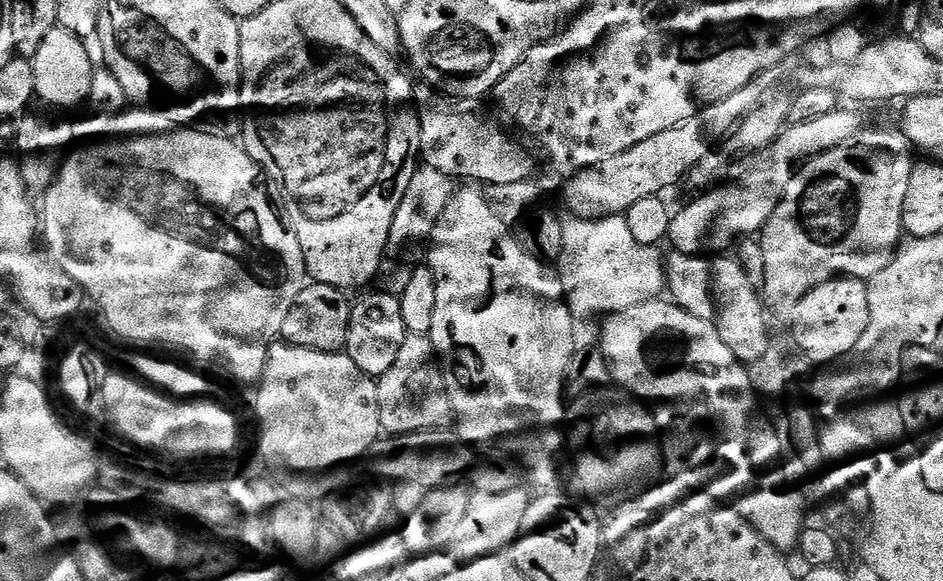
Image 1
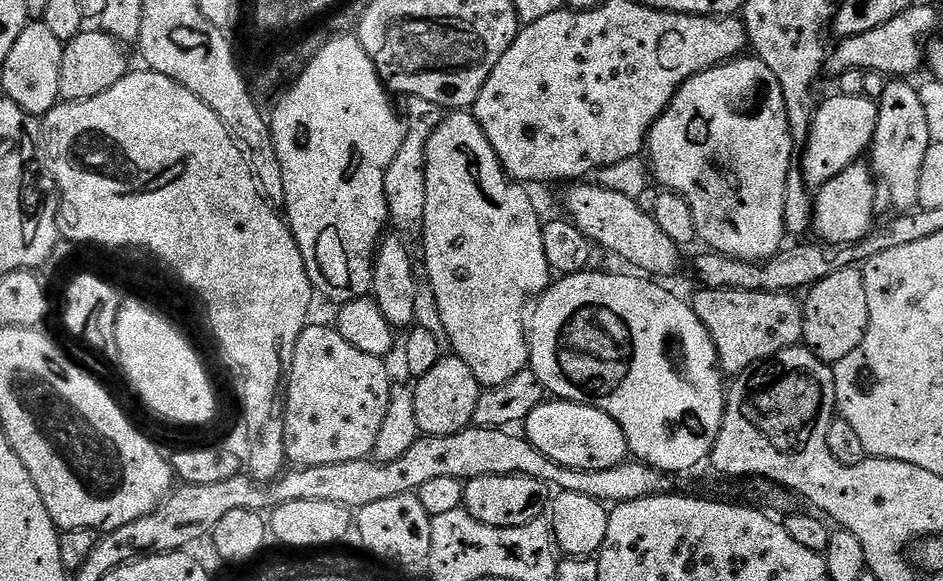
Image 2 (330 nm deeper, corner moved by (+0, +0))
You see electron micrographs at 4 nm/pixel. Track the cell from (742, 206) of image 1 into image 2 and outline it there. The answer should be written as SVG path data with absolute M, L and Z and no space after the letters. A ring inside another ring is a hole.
M833 94L829 100L821 99L818 107L811 113L812 125L808 128L808 149L804 152L804 157L799 157L798 168L802 173L803 181L809 189L819 190L824 184L830 182L832 178L840 174L851 164L857 163L871 149L874 138L876 119L878 110L877 101L870 100L865 95L862 96L842 96Z

